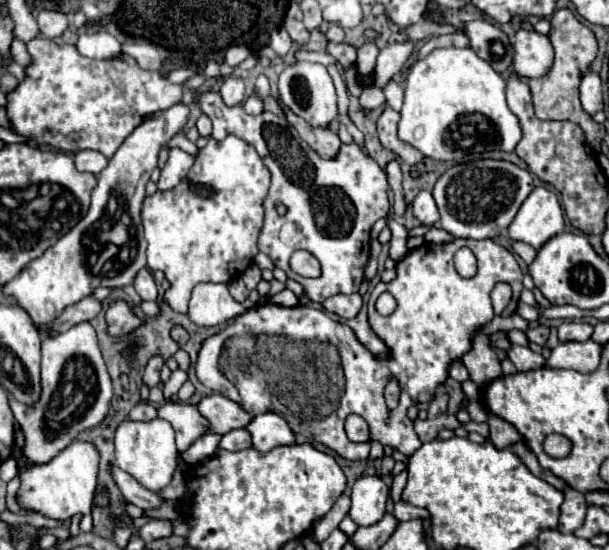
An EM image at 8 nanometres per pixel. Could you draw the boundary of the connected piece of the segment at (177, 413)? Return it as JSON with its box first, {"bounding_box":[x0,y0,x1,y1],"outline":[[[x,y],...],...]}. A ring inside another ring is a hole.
{"bounding_box":[159,403,209,453],"outline":[[[165,403],[159,409],[159,417],[167,419],[177,435],[177,449],[179,453],[187,451],[191,443],[201,439],[209,431],[207,419],[199,413],[197,405],[187,405],[187,403]]]}

